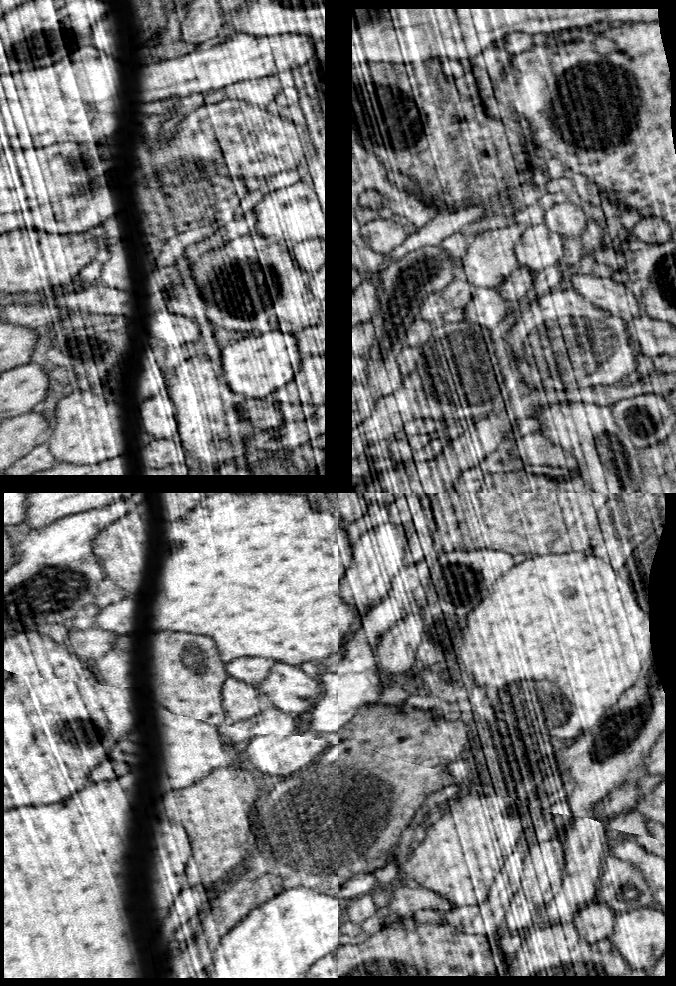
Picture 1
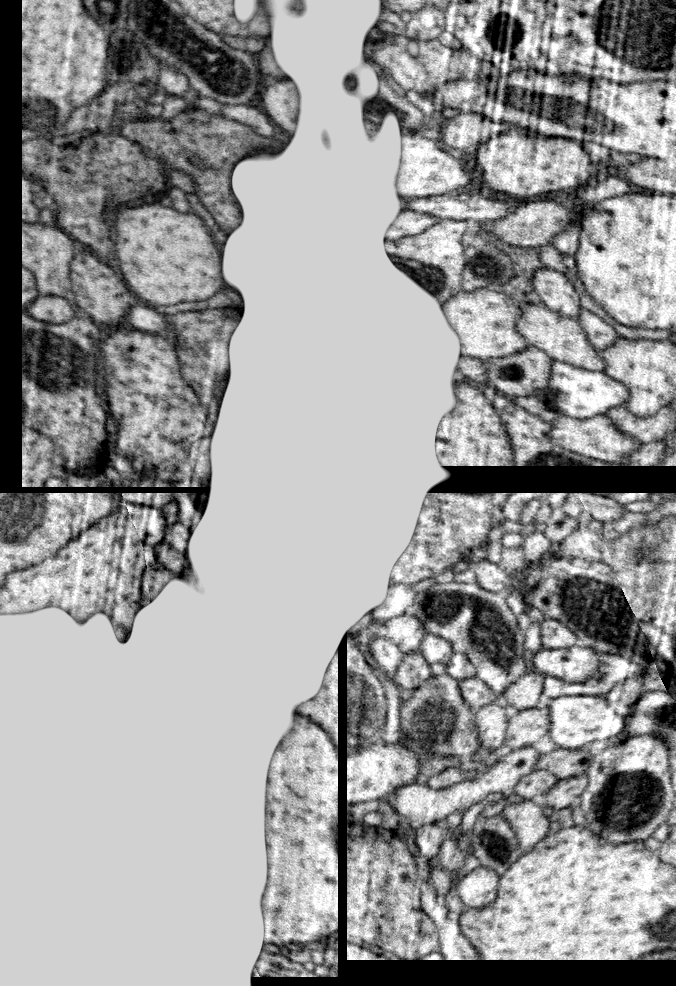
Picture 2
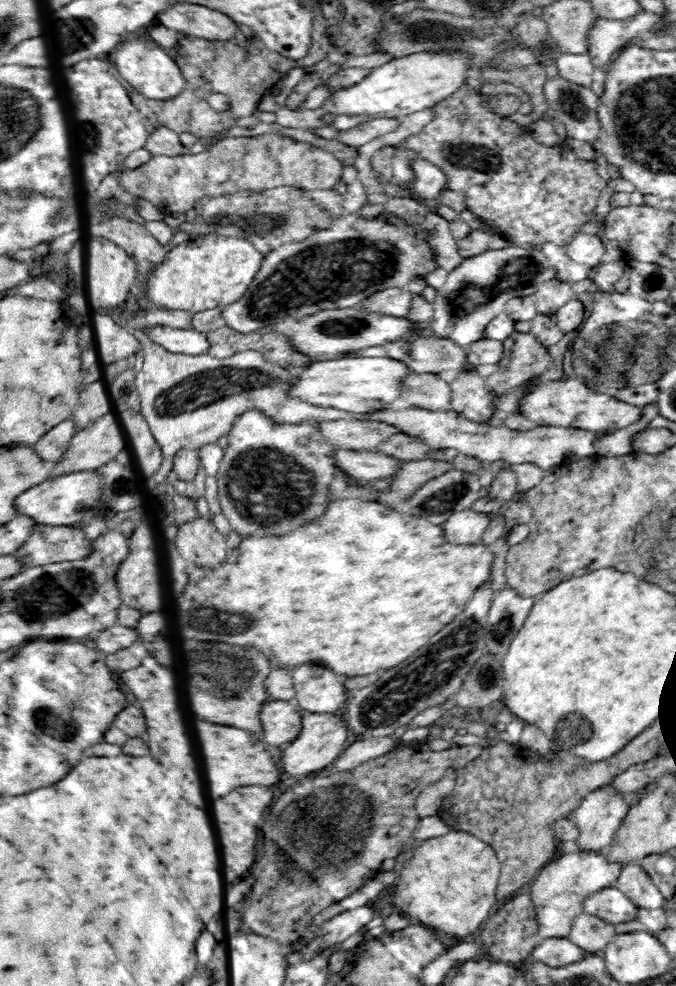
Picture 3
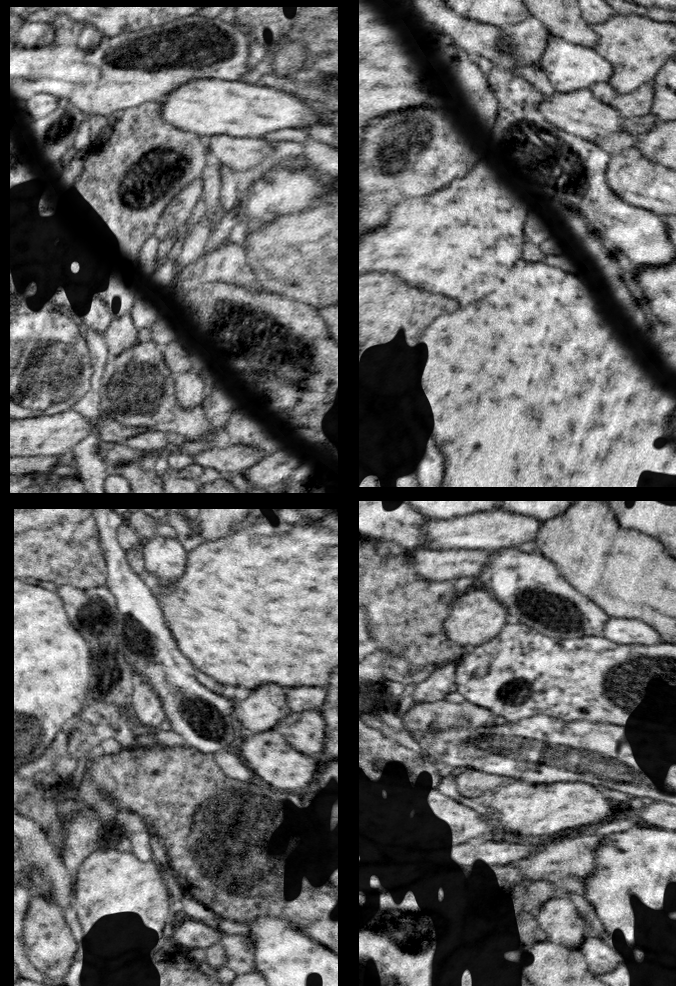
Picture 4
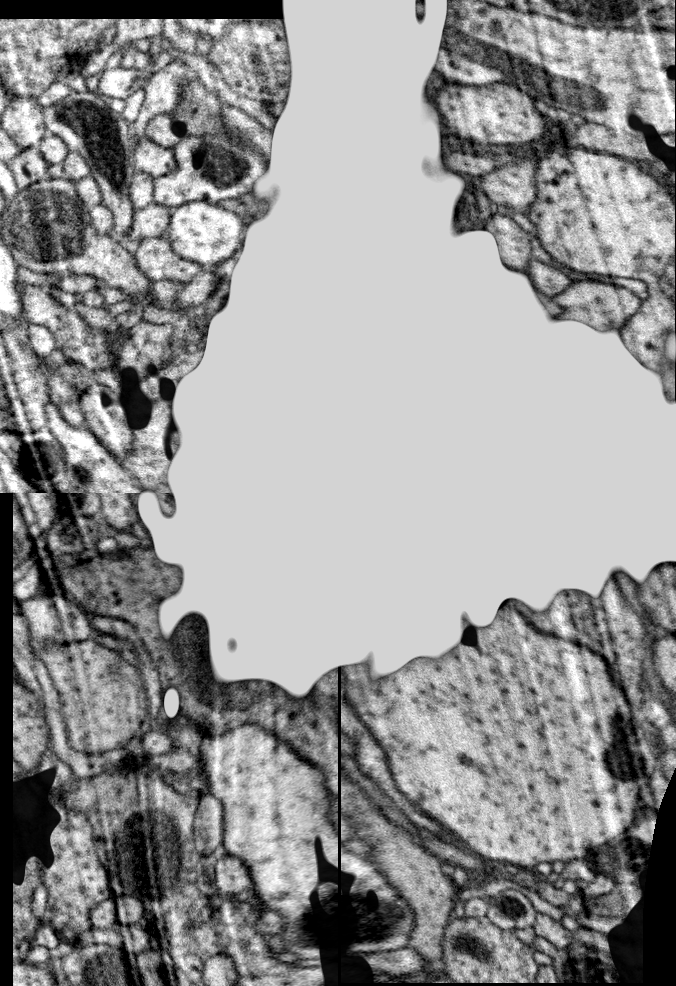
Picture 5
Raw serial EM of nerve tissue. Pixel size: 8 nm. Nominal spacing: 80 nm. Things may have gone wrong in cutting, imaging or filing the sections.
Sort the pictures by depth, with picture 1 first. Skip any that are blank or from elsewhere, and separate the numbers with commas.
1, 5, 4, 2, 3

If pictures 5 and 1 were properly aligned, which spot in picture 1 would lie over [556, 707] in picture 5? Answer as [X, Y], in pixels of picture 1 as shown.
[60, 878]

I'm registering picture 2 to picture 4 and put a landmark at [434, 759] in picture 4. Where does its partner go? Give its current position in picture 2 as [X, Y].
[427, 102]

